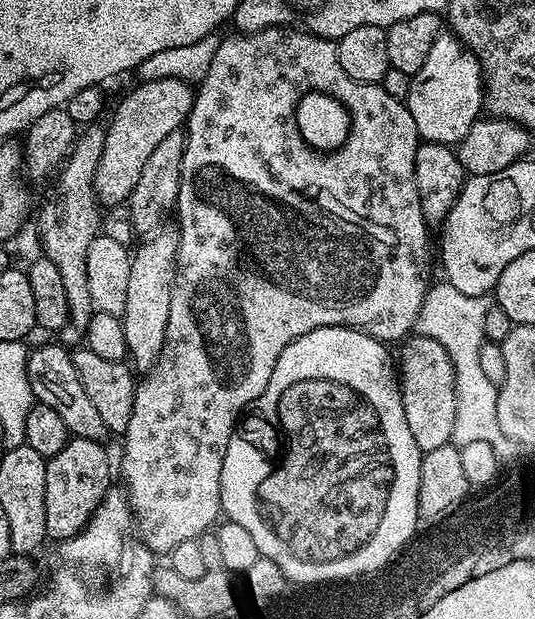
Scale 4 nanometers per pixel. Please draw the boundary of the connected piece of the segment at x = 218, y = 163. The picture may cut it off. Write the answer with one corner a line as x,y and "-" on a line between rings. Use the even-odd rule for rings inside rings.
266,27
262,31
252,31
246,34
233,33
221,40
216,55
212,58
212,65
207,75
197,84
194,104
186,117
184,134
186,148
184,161
180,173
178,186
178,268
176,281
172,289
172,309
168,309
168,333
158,355
154,368
145,376
146,379
137,386
134,393
134,412
132,421
128,421
128,429
124,436
126,444
122,447
122,475
126,478
124,494
129,500
130,509
134,514
137,538
149,551
155,553
168,553
180,545
185,539
201,539
219,522
222,515
222,502
220,501
220,469
224,469
224,453
228,453
228,441
232,437
238,420
244,412
264,393
268,385
268,377
272,377
272,369
276,369
276,361
280,361
280,353
292,345
304,333
312,333
312,329
321,327
354,327
358,331
366,331
372,337
383,341
401,341
414,331
414,323
418,319
420,309
426,300
428,282
426,283
426,258
430,255
430,239
426,236
428,224
422,212
420,193
416,189
414,170
416,169
416,149
420,142
416,121
412,121
412,113
408,113
405,102
392,97
379,85
376,89
362,91
362,97
370,101
370,113
358,113
356,117
356,101
348,103
348,135
352,137
344,151
336,153
334,157
316,157
310,153
298,139
294,125
300,125
300,109
294,109
292,89
296,93
300,85
306,81
306,75
320,77
330,65
339,67
338,44
333,39
322,39
318,35
311,35
309,31
292,27
-
300,189
320,189
326,191
330,199
330,209
334,213
342,213
342,217
330,215
312,217
312,213
320,213
314,207
314,201
300,201

